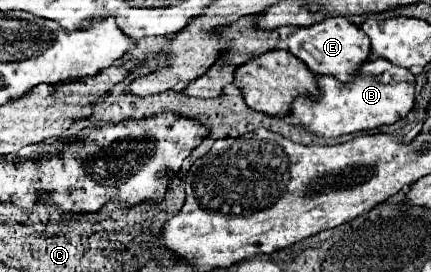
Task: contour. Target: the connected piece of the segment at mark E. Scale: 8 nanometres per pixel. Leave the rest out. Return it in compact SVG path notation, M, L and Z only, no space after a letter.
M345 17L325 19L323 23L303 27L285 39L289 51L299 57L315 75L333 75L339 81L351 81L351 75L359 73L359 67L371 57L371 45L367 35L355 23Z

